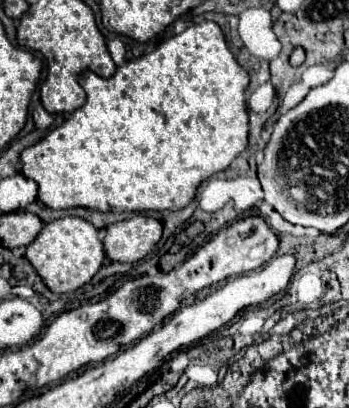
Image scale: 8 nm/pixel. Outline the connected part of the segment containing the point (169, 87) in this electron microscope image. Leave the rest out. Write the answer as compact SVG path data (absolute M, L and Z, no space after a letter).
M215 21L193 24L161 43L159 49L125 61L109 79L85 71L79 83L87 93L87 103L21 155L23 175L37 181L39 201L51 209L89 207L113 213L177 211L193 201L197 187L205 179L225 171L247 147L249 111L245 89L249 75L235 61Z

